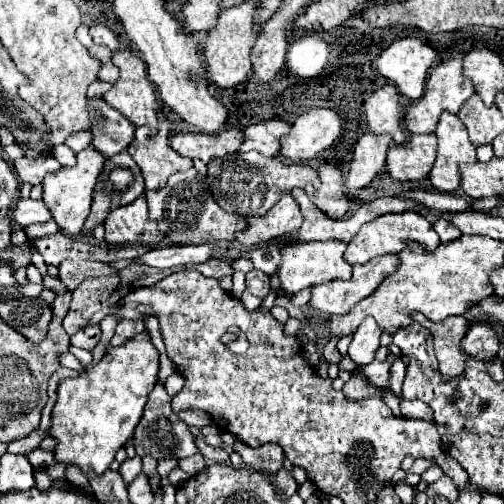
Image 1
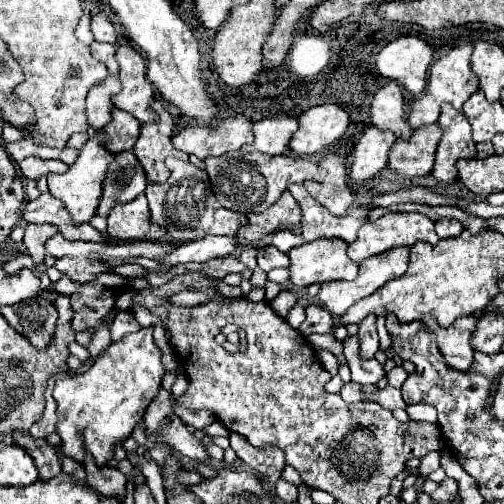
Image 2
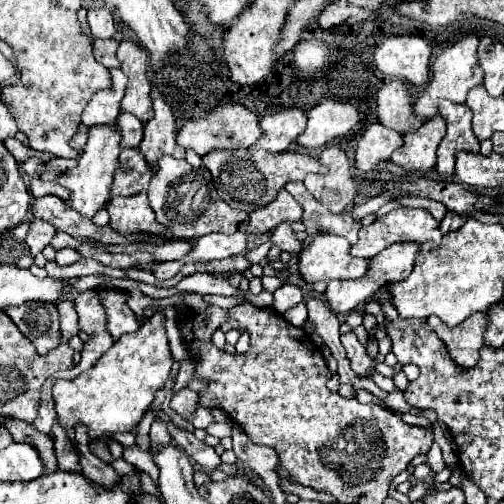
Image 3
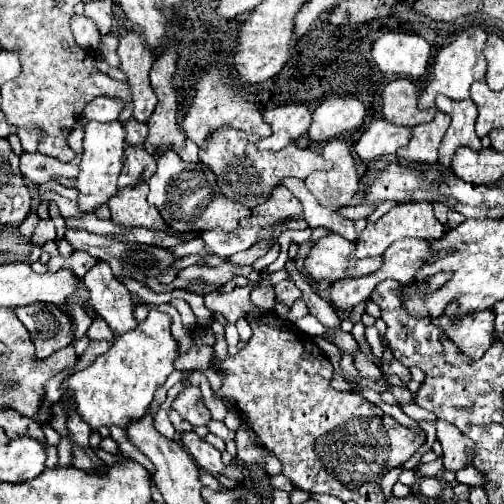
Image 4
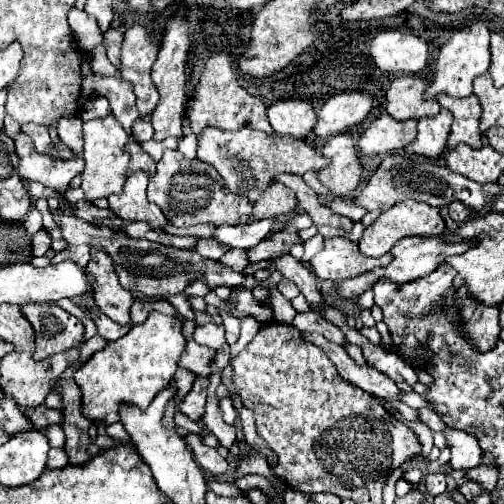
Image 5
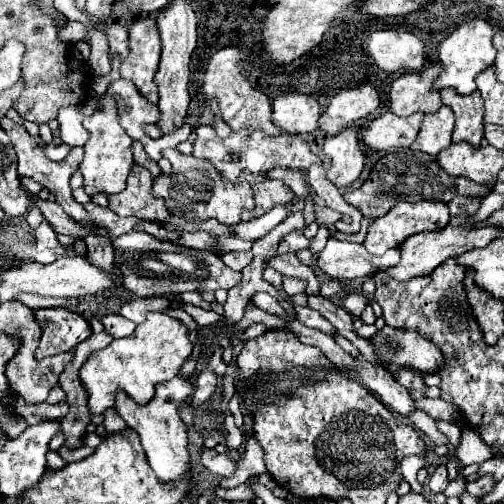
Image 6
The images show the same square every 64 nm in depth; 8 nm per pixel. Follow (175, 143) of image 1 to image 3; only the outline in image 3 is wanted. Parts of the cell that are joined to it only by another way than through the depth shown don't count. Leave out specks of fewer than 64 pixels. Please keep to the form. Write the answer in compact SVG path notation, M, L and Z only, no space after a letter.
M226 102L214 110L208 110L202 120L188 120L180 128L176 136L176 144L180 144L180 148L184 150L194 150L198 156L206 156L208 152L216 152L216 150L250 148L258 138L260 138L260 126L258 126L256 114L248 112L240 104Z

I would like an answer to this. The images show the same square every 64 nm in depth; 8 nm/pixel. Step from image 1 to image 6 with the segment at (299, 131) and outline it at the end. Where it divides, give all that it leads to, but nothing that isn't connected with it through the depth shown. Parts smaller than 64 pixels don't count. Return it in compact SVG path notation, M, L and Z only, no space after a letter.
M360 84L350 90L340 90L336 96L332 96L330 104L322 112L318 128L326 136L334 136L344 128L356 124L358 120L366 118L368 114L372 114L378 106L380 94L368 84Z

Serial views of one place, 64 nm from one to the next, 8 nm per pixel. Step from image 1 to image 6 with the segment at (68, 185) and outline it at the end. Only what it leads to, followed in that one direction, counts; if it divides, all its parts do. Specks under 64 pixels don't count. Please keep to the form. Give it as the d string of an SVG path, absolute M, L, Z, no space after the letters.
M108 94L102 96L100 100L100 108L84 118L84 128L90 132L90 138L84 146L84 190L88 196L94 196L98 192L104 194L114 194L114 192L122 192L126 188L126 178L132 170L132 138L124 132L124 128L120 126L120 118L118 118L118 106L116 100L112 100Z

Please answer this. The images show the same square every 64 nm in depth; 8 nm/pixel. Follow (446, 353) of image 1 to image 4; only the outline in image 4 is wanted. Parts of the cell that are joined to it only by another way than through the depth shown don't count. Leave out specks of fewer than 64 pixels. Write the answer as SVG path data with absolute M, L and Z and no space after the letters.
M484 310L476 314L468 314L456 324L444 324L442 332L448 340L452 340L460 352L464 352L468 358L478 360L490 346L492 346L492 320L494 312Z

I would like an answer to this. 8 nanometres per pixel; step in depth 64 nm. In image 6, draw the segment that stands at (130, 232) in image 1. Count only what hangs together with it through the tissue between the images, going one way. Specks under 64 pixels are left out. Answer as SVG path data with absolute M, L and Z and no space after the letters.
M134 166L128 176L126 190L120 194L108 196L110 200L108 208L114 210L122 218L134 216L138 220L148 220L148 222L158 222L158 224L168 222L170 214L164 208L164 202L150 196L150 186L152 186L150 172L142 166Z

